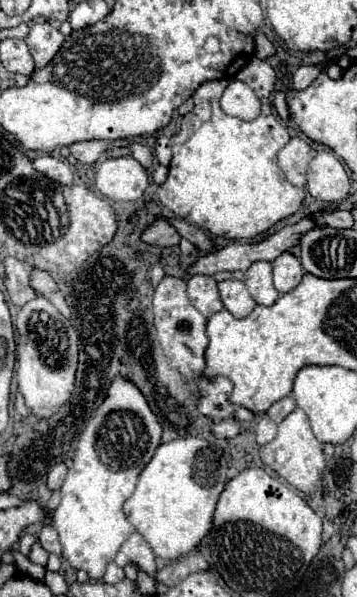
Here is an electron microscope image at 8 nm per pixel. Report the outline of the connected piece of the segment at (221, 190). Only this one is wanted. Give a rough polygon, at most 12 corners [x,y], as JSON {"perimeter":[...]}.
{"perimeter":[[273,67],[237,73],[259,117],[223,113],[205,81],[171,137],[157,193],[213,235],[251,239],[305,191],[277,167]]}

